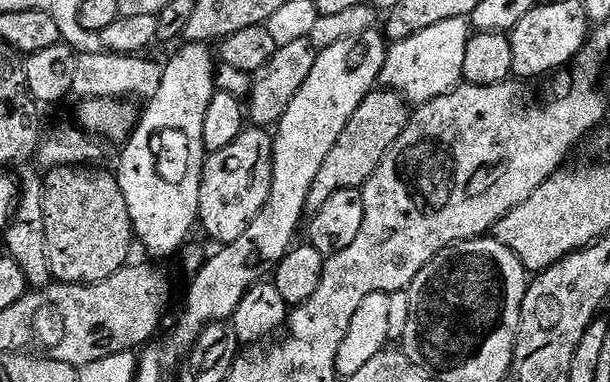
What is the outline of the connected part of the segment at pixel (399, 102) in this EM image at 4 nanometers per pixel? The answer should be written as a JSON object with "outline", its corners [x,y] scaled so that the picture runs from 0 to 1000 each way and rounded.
{"outline":[[[616,230],[602,246],[598,262],[592,262],[585,293],[572,304],[572,325],[566,325],[552,377],[539,387],[539,408],[533,408],[533,429],[526,429],[526,442],[507,492],[503,550],[523,552],[533,545],[534,529],[552,503],[589,497],[600,487],[611,450],[618,450],[625,419],[631,419],[644,377],[651,377],[657,346],[664,346],[674,301],[669,270],[646,236]]]}

